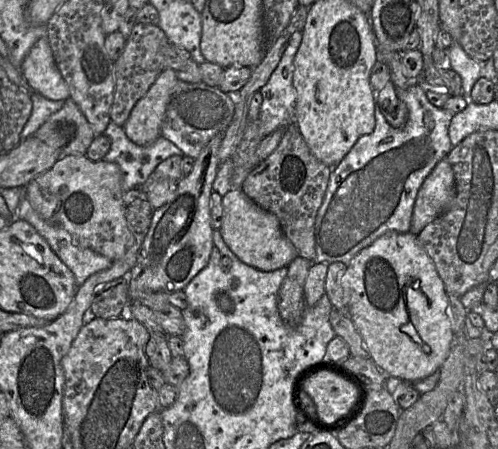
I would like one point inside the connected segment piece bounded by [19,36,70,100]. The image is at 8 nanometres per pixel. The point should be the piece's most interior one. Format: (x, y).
(39, 68)

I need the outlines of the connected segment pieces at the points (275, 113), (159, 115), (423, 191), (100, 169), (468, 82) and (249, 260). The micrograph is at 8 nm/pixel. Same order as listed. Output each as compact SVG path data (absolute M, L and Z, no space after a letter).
M302 32L292 34L266 84L259 90L263 101L259 114L259 137L295 123L297 92L293 86L293 62L302 42Z
M165 68L147 93L135 104L123 126L126 136L132 142L147 146L161 135L161 125L177 82L176 71Z
M445 158L436 164L418 191L410 232L419 235L426 225L452 205L455 195L453 169Z
M66 155L25 186L25 198L42 219L69 232L73 245L89 248L116 261L132 245L134 236L125 217L127 206L123 201L122 180L122 171L114 162Z
M453 41L445 52L449 58L449 66L461 77L463 96L469 99L474 84L482 77L482 64L472 59L459 42Z
M233 188L222 198L224 221L220 233L231 251L245 264L264 272L288 265L298 256L292 242L284 234L278 218L262 209L240 188Z

